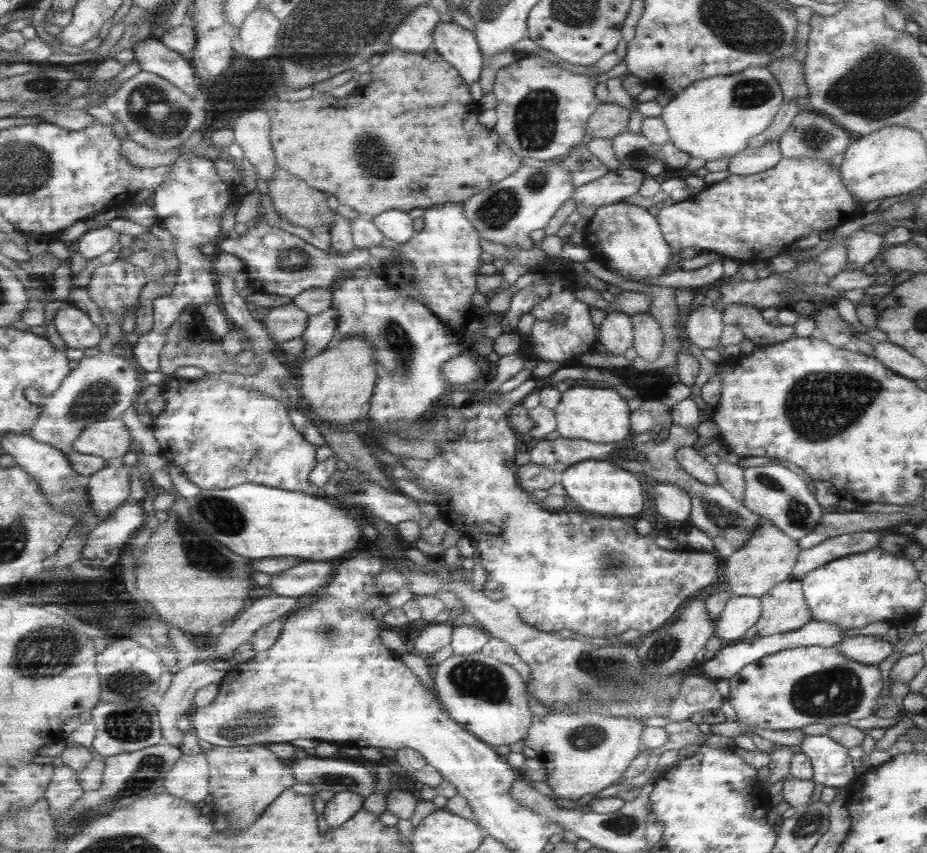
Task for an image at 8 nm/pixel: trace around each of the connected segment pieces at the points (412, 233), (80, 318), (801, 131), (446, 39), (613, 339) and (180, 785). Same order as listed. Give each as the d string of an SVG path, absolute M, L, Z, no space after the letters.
M388 210L373 219L386 237L400 244L410 242L418 233L415 218L412 218L408 211Z
M73 303L63 306L54 320L61 337L70 348L86 350L104 341L102 328L92 322L88 312L81 305Z
M802 110L778 144L781 156L787 159L814 157L830 161L836 154L844 153L853 138L830 118L813 110Z
M453 20L443 22L435 32L436 50L439 54L443 55L443 58L450 62L455 68L460 71L464 81L468 85L476 84L479 82L481 72L483 70L482 52L480 52L479 44L476 42L475 31L470 31L464 26L455 23Z
M612 310L597 328L597 332L597 347L608 354L624 356L624 352L633 346L634 327L631 315Z
M206 752L183 754L168 775L164 791L192 804L203 804L211 794L211 764Z

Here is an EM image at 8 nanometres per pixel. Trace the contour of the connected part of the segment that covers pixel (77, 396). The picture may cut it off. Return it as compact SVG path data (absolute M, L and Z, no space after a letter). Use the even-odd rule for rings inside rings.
M102 350L94 356L85 356L72 371L71 376L64 381L61 389L51 398L44 396L36 388L28 388L26 394L23 394L30 402L43 408L43 416L28 435L63 450L76 466L80 462L86 464L84 468L76 470L84 476L91 477L102 470L107 462L106 460L90 460L90 464L84 462L88 460L88 456L74 448L75 442L79 440L87 426L95 422L120 418L122 412L128 410L132 402L137 399L136 395L142 386L138 367L133 366L128 358L113 351Z

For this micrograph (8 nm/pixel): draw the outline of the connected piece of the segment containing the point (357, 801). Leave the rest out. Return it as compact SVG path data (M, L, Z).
M340 792L337 797L327 803L325 819L330 829L340 828L348 823L364 808L364 798L357 792Z

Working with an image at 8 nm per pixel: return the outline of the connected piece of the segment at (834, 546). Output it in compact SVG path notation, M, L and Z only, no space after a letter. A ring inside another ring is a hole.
M874 532L844 534L828 538L817 546L802 550L792 570L791 580L801 581L808 572L838 558L874 550L879 547L880 537Z

